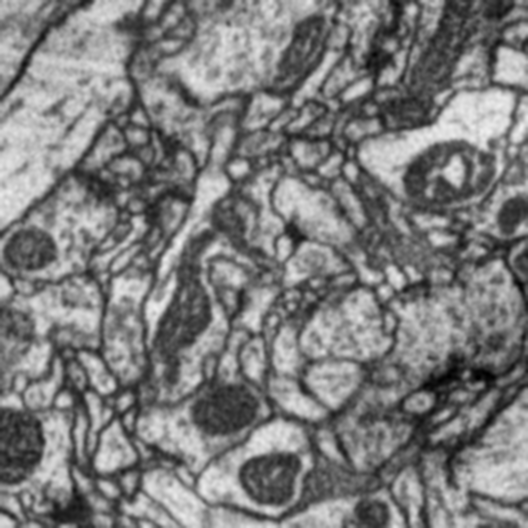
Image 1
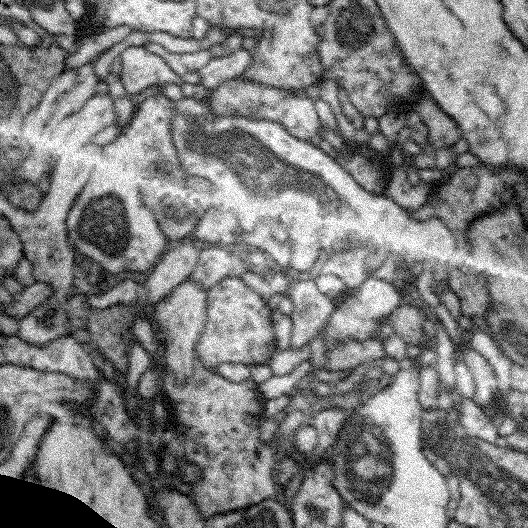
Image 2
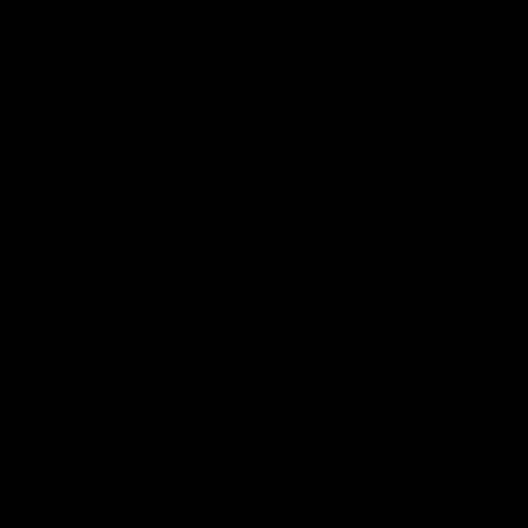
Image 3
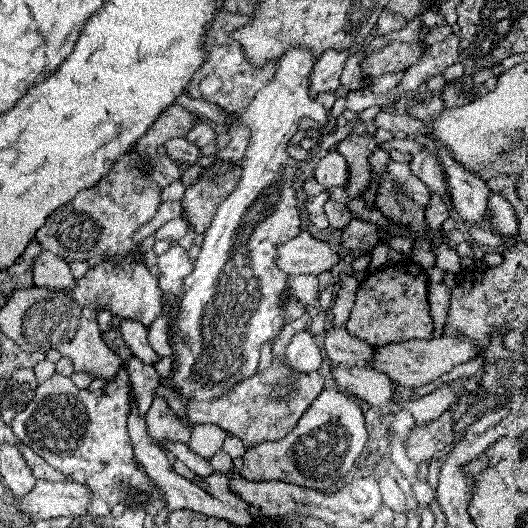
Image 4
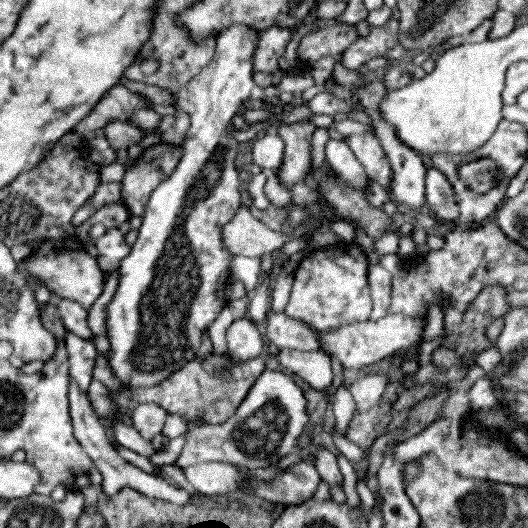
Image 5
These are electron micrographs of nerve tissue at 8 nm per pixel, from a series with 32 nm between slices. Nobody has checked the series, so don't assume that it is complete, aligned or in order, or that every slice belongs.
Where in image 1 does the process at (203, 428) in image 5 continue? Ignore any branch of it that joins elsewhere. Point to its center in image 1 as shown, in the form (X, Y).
(265, 476)

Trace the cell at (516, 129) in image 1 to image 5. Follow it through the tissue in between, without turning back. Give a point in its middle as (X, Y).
(519, 78)

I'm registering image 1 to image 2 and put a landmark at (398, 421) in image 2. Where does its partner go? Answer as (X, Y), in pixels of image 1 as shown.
(406, 151)

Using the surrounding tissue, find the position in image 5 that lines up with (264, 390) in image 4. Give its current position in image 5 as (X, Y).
(204, 372)

